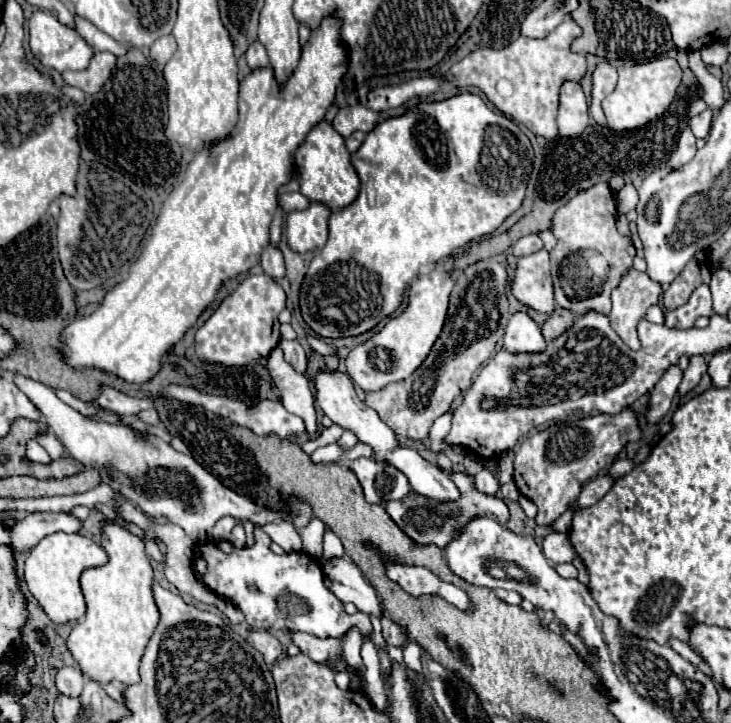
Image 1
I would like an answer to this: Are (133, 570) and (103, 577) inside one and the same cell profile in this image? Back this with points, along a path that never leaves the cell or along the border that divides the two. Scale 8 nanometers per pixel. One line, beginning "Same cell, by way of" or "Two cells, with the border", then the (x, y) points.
Same cell, by way of (131, 575)

